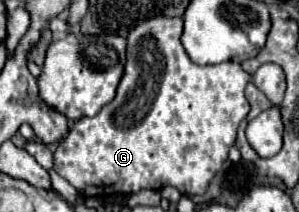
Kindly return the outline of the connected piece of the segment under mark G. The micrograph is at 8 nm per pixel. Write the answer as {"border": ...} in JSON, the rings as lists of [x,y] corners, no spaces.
{"border":[[[149,18],[127,36],[127,66],[117,96],[95,116],[75,120],[55,150],[55,170],[83,196],[131,194],[141,188],[175,186],[183,196],[203,196],[211,178],[235,144],[237,126],[249,114],[245,86],[249,74],[239,62],[199,66],[189,60],[179,42],[181,18]]]}

